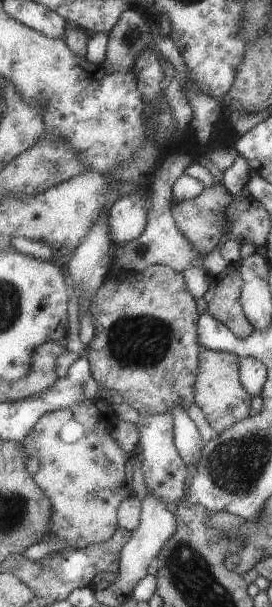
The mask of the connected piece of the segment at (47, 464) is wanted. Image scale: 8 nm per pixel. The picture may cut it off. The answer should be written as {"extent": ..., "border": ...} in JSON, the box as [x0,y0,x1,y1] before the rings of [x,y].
{"extent":[19,398,137,548],"border":[[[103,398],[87,400],[75,407],[47,412],[28,436],[19,441],[24,447],[29,471],[52,501],[52,527],[57,532],[48,537],[64,538],[66,548],[85,548],[107,541],[119,527],[117,508],[121,501],[137,493],[137,489],[133,489],[134,455],[122,450],[110,434],[116,421],[115,412]]]}

